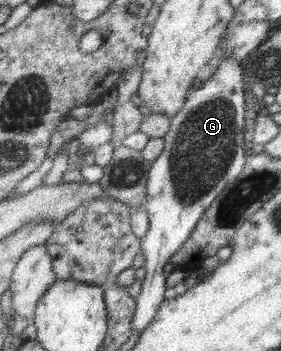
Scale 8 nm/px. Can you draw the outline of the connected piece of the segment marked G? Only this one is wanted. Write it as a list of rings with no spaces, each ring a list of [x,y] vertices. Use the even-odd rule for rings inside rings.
[[[216,54],[213,61],[216,65],[215,72],[201,86],[187,92],[183,106],[170,117],[169,130],[164,134],[164,147],[157,158],[151,163],[146,175],[146,202],[141,206],[148,217],[148,228],[140,239],[140,254],[143,257],[145,277],[141,281],[141,290],[137,295],[134,314],[131,320],[131,329],[140,333],[155,317],[159,305],[164,301],[165,276],[163,266],[169,262],[181,246],[191,235],[193,228],[211,202],[221,193],[221,190],[231,179],[241,173],[246,155],[243,150],[243,108],[245,106],[245,90],[243,90],[243,71],[240,63],[231,56]]]

